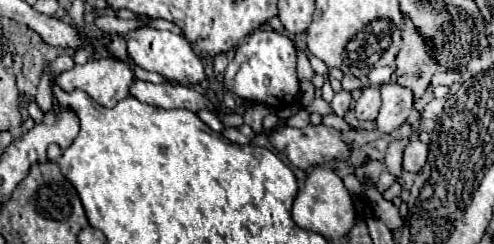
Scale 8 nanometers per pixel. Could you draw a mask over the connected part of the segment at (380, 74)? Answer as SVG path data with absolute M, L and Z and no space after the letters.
M385 66L385 68L377 68L369 72L369 82L371 86L381 86L391 82L391 74L393 74L393 66Z

